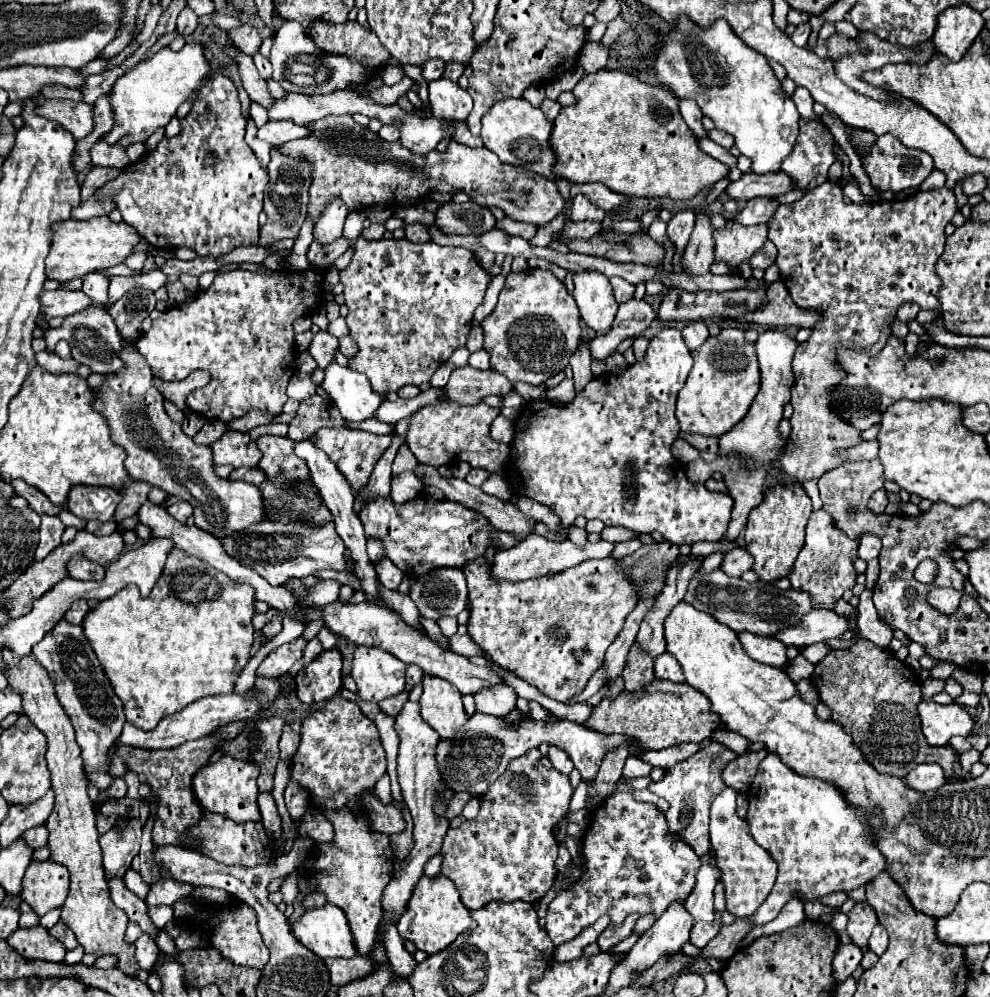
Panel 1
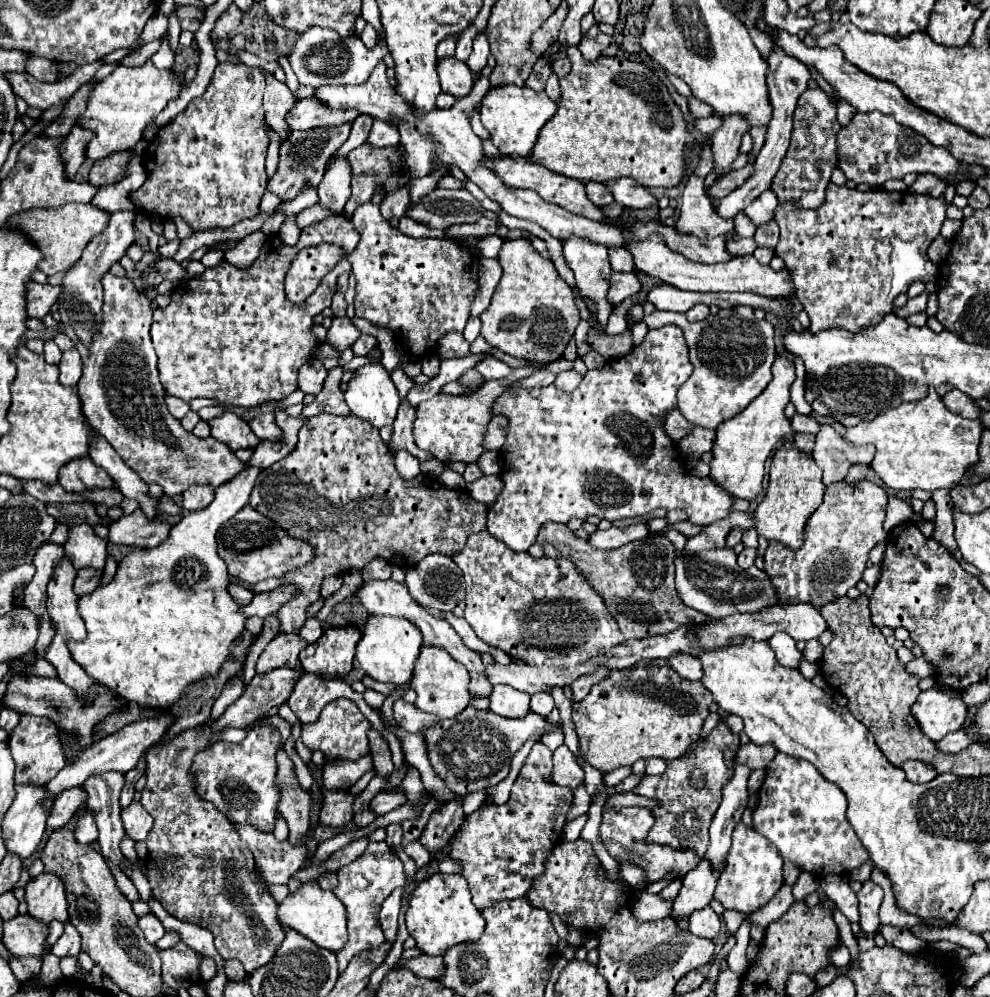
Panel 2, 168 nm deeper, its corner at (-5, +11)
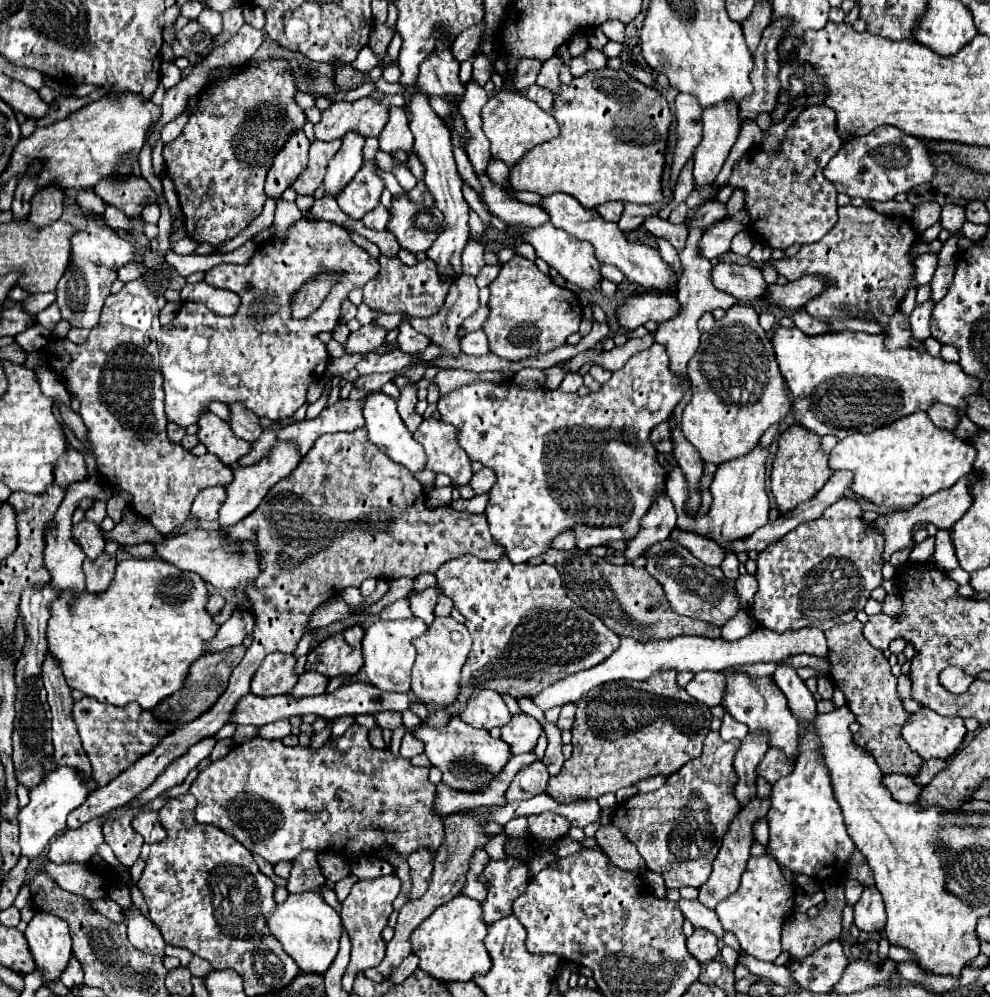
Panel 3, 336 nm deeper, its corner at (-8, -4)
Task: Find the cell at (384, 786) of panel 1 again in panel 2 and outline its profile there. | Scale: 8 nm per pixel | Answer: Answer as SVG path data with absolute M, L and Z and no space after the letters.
M302 674L294 686L288 706L300 718L302 724L308 724L308 722L316 722L320 710L328 702L332 702L334 698L340 698L340 696L354 700L358 704L358 708L364 712L364 716L370 720L372 728L376 732L380 732L380 736L384 736L386 726L380 720L380 714L364 702L362 694L356 694L346 682L342 682L338 678L318 678L314 674Z

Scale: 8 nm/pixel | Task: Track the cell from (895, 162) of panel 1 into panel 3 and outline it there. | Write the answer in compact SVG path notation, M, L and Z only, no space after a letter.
M881 125L863 137L843 143L839 153L823 169L823 175L835 185L837 193L861 197L865 201L889 201L915 185L927 183L927 179L935 175L935 167L929 161L923 141L901 133L893 125Z

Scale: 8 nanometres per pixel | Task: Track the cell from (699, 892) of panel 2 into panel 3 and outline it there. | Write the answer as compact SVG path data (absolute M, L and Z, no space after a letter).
M751 799L751 803L747 803L747 807L743 807L739 811L739 815L733 819L727 835L723 837L723 845L721 845L721 851L713 863L713 871L707 879L707 883L699 889L699 901L713 909L719 901L723 901L723 897L731 895L737 887L739 887L739 879L743 875L743 871L747 869L747 861L749 861L749 849L751 845L755 843L755 837L753 837L753 825L759 821L759 819L765 819L767 811L771 809L771 801L769 799Z

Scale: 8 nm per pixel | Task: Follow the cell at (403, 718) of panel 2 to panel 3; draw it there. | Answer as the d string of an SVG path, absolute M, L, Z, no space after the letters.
M383 711L383 713L375 713L375 723L379 727L387 727L387 729L397 729L403 725L401 721L401 713L393 713L393 711Z

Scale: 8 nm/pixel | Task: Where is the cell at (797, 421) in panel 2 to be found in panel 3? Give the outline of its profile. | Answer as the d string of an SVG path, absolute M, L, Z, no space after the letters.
M735 303L733 307L729 307L725 315L715 323L715 327L709 333L701 335L701 345L695 357L689 361L687 375L691 381L693 397L683 409L681 431L687 437L687 441L693 443L695 449L703 455L703 459L715 465L747 455L759 443L761 435L773 423L785 417L791 409L791 403L785 391L785 381L775 361L771 341L757 321L757 311L747 303Z

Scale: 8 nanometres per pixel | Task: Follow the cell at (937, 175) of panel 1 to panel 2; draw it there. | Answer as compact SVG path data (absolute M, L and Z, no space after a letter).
M920 174L916 182L910 186L910 192L914 194L930 194L930 196L942 196L946 190L946 182L932 174Z

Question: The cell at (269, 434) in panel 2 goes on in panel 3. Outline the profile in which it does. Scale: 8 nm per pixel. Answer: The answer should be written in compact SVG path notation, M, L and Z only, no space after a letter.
M243 403L229 405L229 425L239 439L245 439L249 443L253 443L261 435L259 417L253 411L247 411Z

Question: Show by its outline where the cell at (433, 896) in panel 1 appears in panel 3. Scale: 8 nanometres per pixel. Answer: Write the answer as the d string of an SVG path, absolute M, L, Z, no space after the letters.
M457 895L449 903L437 907L411 935L413 953L421 959L419 967L439 981L473 981L475 975L485 975L491 969L491 957L483 945L487 925L483 923L481 905L467 897Z

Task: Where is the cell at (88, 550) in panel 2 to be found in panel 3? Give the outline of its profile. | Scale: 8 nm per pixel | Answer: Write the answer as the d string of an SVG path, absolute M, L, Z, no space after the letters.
M87 519L73 525L73 539L79 543L83 553L91 561L97 559L105 549L105 537L103 537L99 525L95 525L95 523L87 521Z

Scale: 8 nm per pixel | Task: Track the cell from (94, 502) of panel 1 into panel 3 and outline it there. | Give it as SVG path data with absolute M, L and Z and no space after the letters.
M67 447L67 455L63 455L63 459L59 459L59 463L55 465L55 483L65 489L67 485L83 479L87 479L83 455L73 447Z

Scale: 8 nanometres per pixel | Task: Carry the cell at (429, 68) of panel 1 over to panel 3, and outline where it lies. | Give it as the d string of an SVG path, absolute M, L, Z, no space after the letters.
M483 21L475 27L469 27L467 31L459 33L453 41L453 55L457 61L467 61L471 55L475 55L475 47L479 47L479 39L483 37Z

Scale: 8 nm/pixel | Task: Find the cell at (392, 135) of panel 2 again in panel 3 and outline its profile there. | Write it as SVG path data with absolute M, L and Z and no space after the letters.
M375 137L365 139L363 147L363 167L351 179L351 183L337 195L337 203L343 213L351 219L361 219L373 207L379 205L381 191L385 189L381 177L375 173L375 153L379 151L379 141Z

